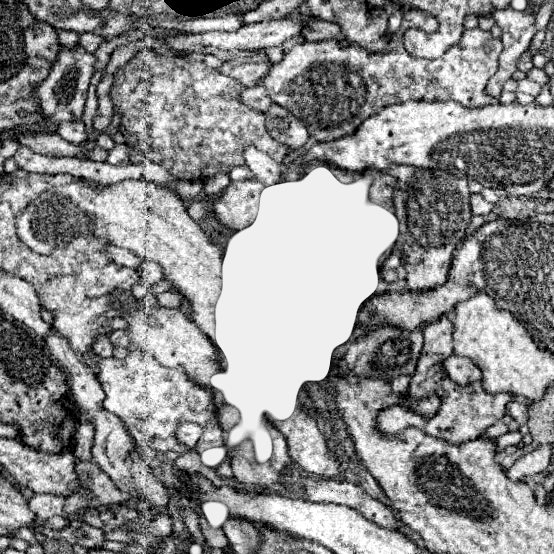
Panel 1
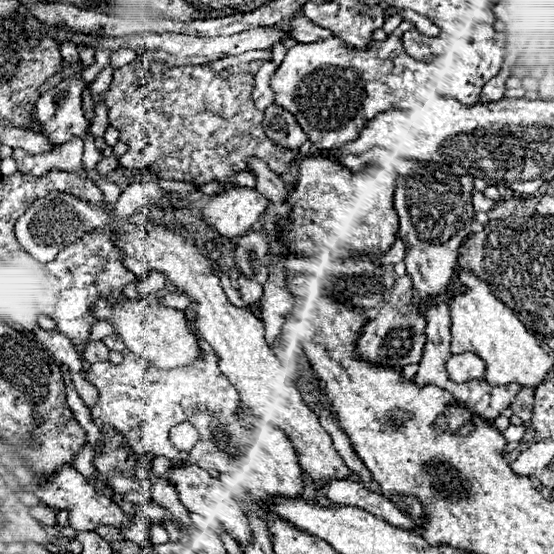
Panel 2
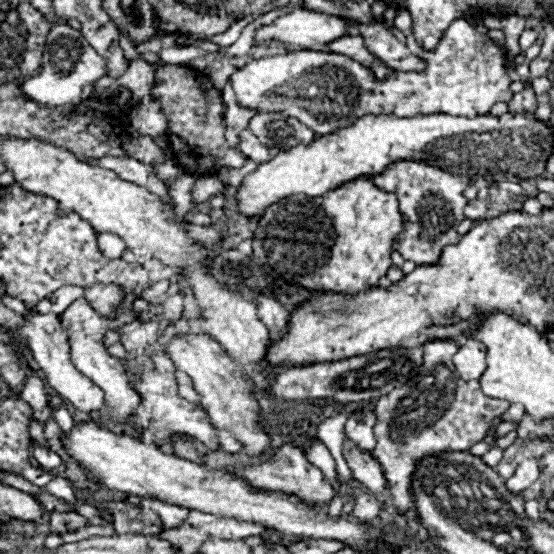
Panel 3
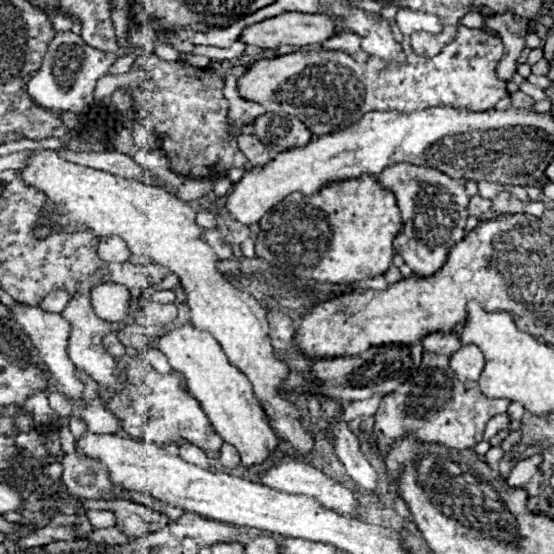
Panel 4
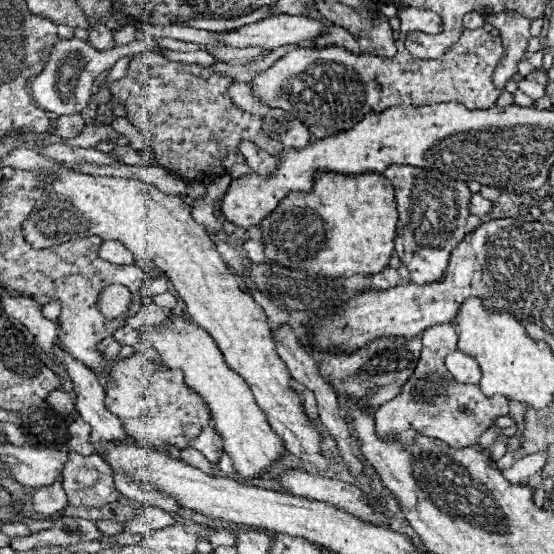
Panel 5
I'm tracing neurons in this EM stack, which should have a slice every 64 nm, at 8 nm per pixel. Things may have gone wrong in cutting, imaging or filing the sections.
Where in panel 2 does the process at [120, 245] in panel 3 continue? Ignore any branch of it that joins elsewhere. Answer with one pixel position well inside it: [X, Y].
[140, 270]

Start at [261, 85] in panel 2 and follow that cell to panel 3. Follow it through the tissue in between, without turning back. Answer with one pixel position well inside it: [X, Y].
[239, 118]

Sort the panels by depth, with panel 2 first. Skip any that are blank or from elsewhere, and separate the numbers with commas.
2, 1, 5, 4, 3

